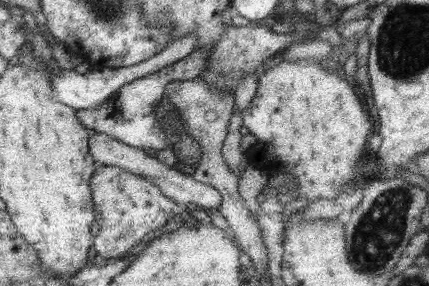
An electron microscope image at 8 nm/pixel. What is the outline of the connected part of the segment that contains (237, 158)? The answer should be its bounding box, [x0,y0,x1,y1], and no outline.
[220,107,248,176]

